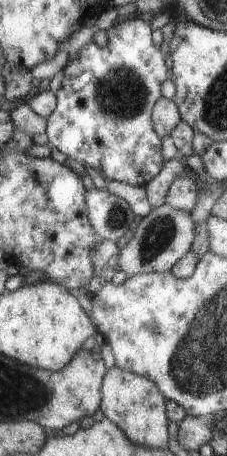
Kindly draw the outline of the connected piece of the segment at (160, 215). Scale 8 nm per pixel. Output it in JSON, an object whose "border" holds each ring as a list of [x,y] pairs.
{"border":[[[166,202],[151,208],[148,214],[137,222],[132,239],[120,245],[117,254],[119,269],[128,277],[134,274],[170,271],[171,267],[188,253],[194,237],[193,225],[188,210],[178,210]]]}

